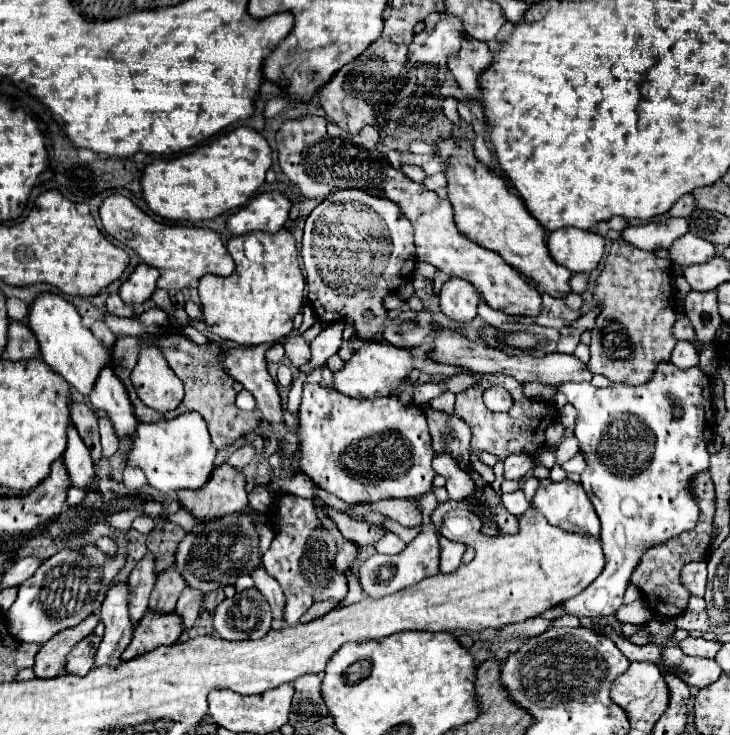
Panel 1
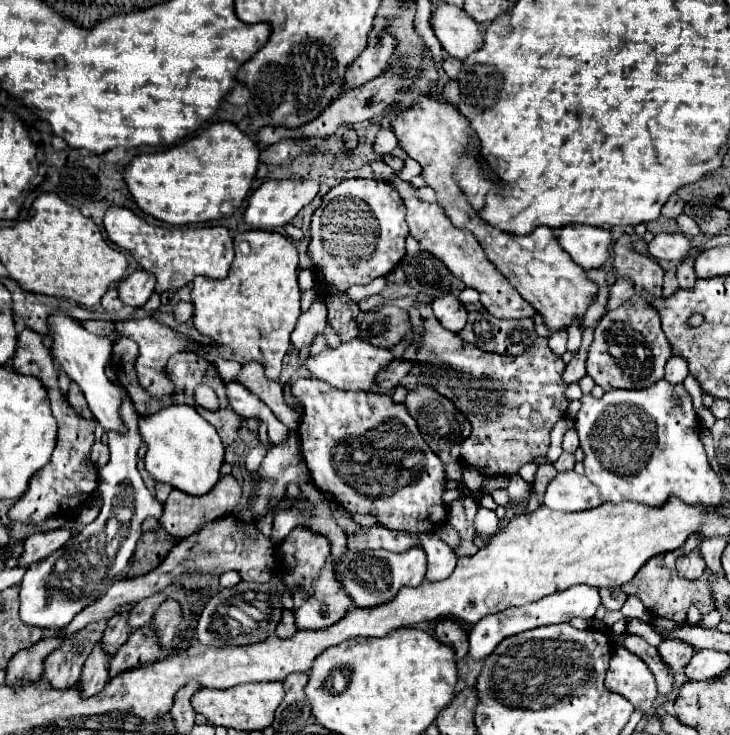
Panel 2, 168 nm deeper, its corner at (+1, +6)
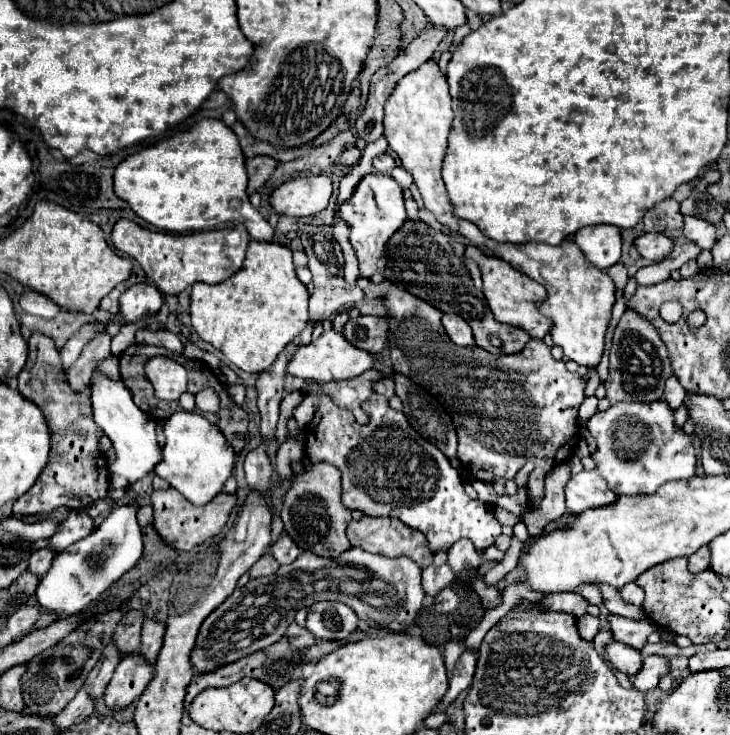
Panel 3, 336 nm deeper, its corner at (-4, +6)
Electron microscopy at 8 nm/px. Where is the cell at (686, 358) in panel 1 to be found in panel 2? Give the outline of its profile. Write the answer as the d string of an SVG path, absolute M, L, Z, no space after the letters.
M673 355L665 365L665 379L671 383L683 383L687 373L689 373L687 361L681 355Z

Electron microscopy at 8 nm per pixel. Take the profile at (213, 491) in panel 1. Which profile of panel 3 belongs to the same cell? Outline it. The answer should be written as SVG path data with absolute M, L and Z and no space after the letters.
M166 489L166 491L154 491L150 505L154 509L154 529L158 531L162 541L176 551L190 551L192 547L218 535L224 529L230 517L230 511L236 505L236 495L218 493L208 505L194 507L192 503L184 501L184 497L176 489Z

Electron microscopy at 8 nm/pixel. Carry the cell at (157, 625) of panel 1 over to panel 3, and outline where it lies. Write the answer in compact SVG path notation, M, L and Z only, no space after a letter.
M132 655L124 657L124 661L118 663L114 677L110 679L104 695L104 703L108 709L118 711L130 707L134 701L140 699L148 683L152 681L152 665L144 661L144 657Z

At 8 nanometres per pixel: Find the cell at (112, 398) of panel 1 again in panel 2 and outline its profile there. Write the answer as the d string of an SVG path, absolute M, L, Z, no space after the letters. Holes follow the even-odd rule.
M115 381L115 385L121 391L119 417L123 421L125 431L123 433L107 431L109 437L107 445L111 451L111 459L99 471L99 483L97 483L97 489L103 499L101 517L95 519L77 535L73 535L67 541L67 545L63 545L63 549L51 553L45 561L35 563L27 569L19 593L19 601L21 601L19 615L25 625L33 625L41 629L67 627L73 621L73 617L81 613L91 601L99 599L103 591L109 587L109 583L125 569L127 561L135 551L135 543L139 541L143 519L156 517L159 520L163 515L163 505L151 495L151 491L145 487L137 471L137 451L143 443L137 425L139 413L135 411L123 385L119 381ZM107 527L115 527L117 533L113 533ZM59 565L65 565L65 571L69 571L69 579L63 573L59 573Z

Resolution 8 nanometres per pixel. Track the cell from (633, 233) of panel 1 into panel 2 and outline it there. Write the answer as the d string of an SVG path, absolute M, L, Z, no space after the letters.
M681 213L681 215L677 217L677 225L679 225L679 231L681 231L683 235L699 235L699 233L701 233L699 227L697 227L697 223L695 223L691 217L687 217L685 213Z

